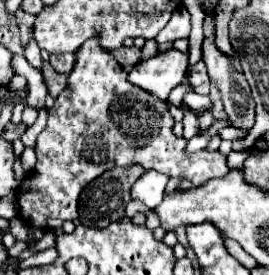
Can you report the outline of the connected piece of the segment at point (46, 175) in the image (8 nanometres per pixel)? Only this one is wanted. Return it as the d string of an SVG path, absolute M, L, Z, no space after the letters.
M99 35L87 39L87 43L83 43L83 47L79 47L75 55L77 59L67 79L67 89L63 89L61 95L55 99L47 127L37 137L37 145L35 145L37 165L21 181L17 189L19 215L29 227L53 231L53 229L61 229L63 221L67 219L77 221L81 191L95 177L99 177L103 171L111 167L129 167L137 163L143 169L157 169L159 173L165 173L169 177L183 177L193 185L227 175L231 171L227 165L227 155L223 155L219 149L217 151L201 149L195 153L185 153L187 141L183 137L175 137L173 117L169 115L167 105L127 81L127 71L115 61L111 51L101 47Z

